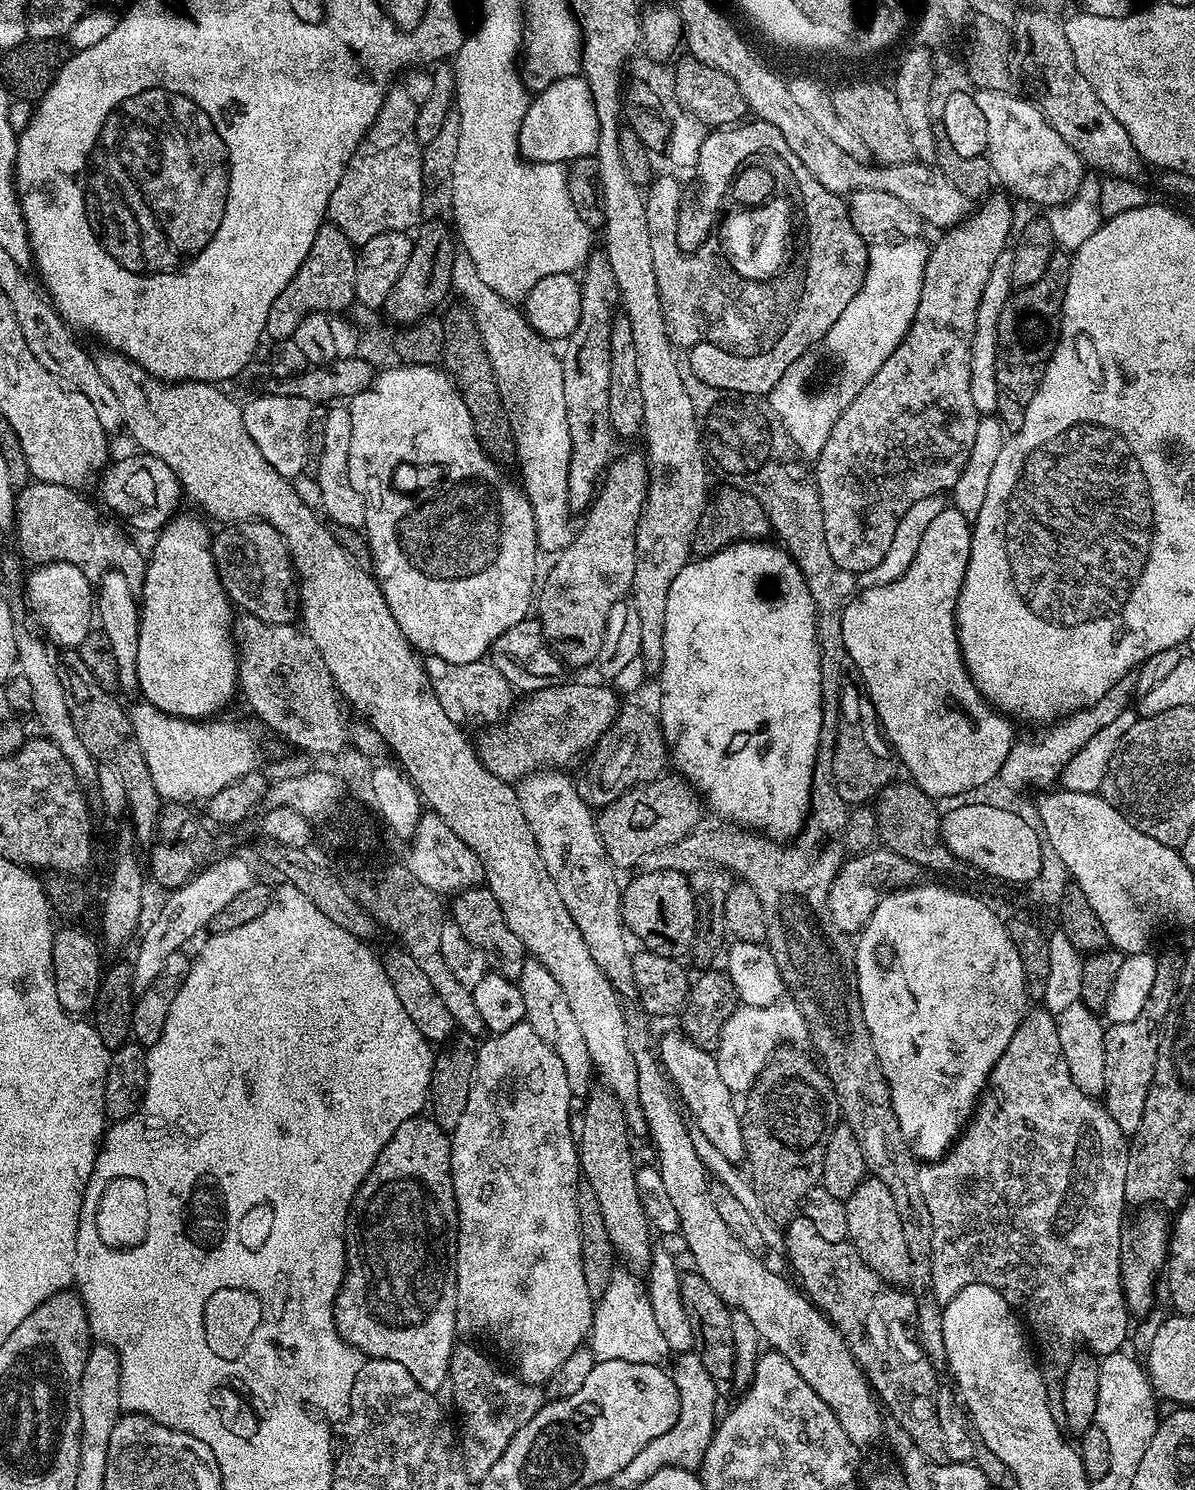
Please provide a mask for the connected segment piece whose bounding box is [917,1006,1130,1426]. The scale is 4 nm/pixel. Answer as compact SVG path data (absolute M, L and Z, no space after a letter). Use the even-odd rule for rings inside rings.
M1037 1006L1029 1007L1020 1019L1019 1026L1014 1030L1014 1038L1010 1038L1010 1046L1006 1046L1002 1058L998 1058L994 1070L989 1074L987 1089L979 1097L976 1111L972 1113L958 1139L939 1160L924 1162L917 1167L918 1190L922 1190L922 1198L926 1202L926 1210L930 1212L932 1223L932 1285L938 1302L941 1306L949 1304L958 1290L971 1284L989 1284L1008 1299L1030 1329L1031 1339L1038 1349L1038 1363L1040 1372L1044 1375L1044 1385L1048 1387L1050 1414L1054 1422L1061 1426L1066 1422L1066 1410L1062 1410L1062 1382L1072 1357L1081 1346L1096 1354L1119 1352L1125 1347L1124 1339L1128 1336L1130 1313L1120 1281L1120 1234L1126 1223L1124 1191L1128 1145L1126 1133L1118 1130L1118 1122L1110 1118L1103 1103L1081 1090L1070 1078L1070 1070L1058 1042L1056 1016L1045 1007Z

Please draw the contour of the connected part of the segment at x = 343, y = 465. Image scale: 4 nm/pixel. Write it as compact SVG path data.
M340 402L333 403L329 408L332 409L324 416L324 433L318 436L322 458L318 458L318 470L314 473L316 488L320 491L320 504L324 507L323 515L331 523L360 530L366 522L366 506L363 492L354 490L354 482L350 482L350 414Z

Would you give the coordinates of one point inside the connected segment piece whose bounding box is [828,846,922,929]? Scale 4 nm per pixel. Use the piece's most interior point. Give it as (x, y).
(857, 889)

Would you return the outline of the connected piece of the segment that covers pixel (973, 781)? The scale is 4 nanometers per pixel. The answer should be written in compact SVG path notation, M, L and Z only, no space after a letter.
M946 506L942 510L942 514L938 514L930 522L926 534L922 534L922 543L918 546L918 554L914 554L914 562L910 562L910 570L906 570L906 574L902 574L902 578L889 584L881 583L873 588L857 591L842 614L842 642L846 642L851 667L857 668L855 671L858 673L859 683L868 693L868 700L874 706L876 719L880 722L883 735L892 751L895 752L896 759L902 765L903 771L905 768L909 772L907 775L910 777L911 783L917 784L924 793L933 798L960 796L963 792L972 792L975 788L990 783L991 780L992 782L995 781L999 777L1006 756L1018 740L1015 730L1012 729L1014 727L1013 721L997 712L974 686L960 653L960 643L956 633L956 603L958 602L958 594L962 590L962 578L966 578L966 566L970 562L971 541L972 524L970 521L956 507Z

